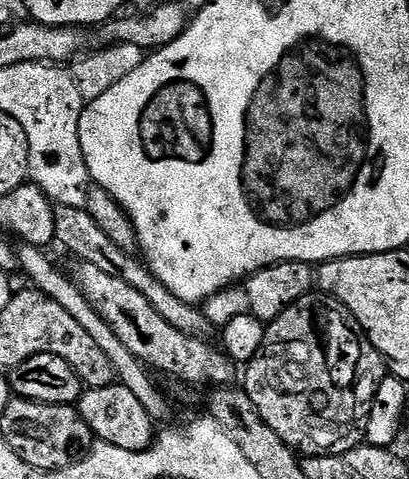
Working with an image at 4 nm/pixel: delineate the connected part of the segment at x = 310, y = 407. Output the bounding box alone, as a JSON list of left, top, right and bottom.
[244,292,388,456]

